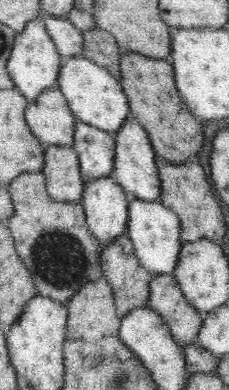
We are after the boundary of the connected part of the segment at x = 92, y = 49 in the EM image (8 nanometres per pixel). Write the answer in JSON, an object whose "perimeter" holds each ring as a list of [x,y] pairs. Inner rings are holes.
{"perimeter":[[[96,27],[82,31],[84,49],[82,56],[106,68],[116,79],[119,79],[120,55],[122,51],[115,37],[107,31]]]}

